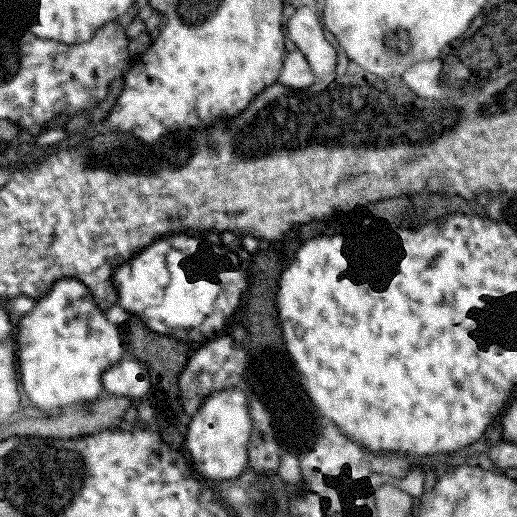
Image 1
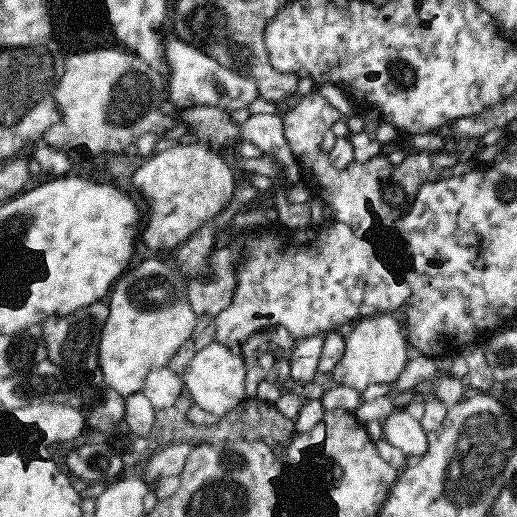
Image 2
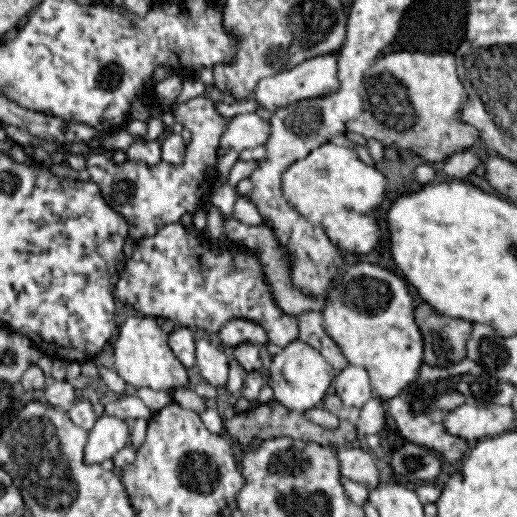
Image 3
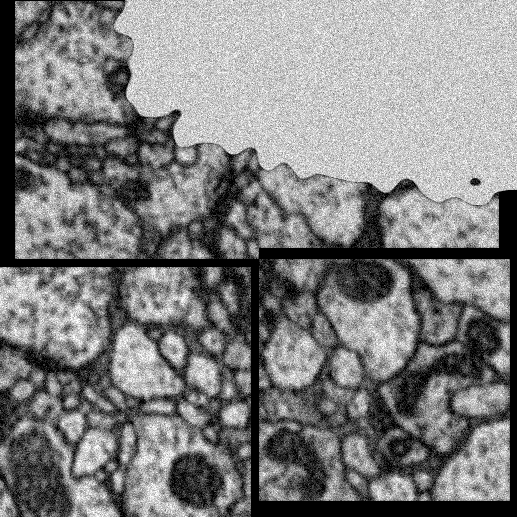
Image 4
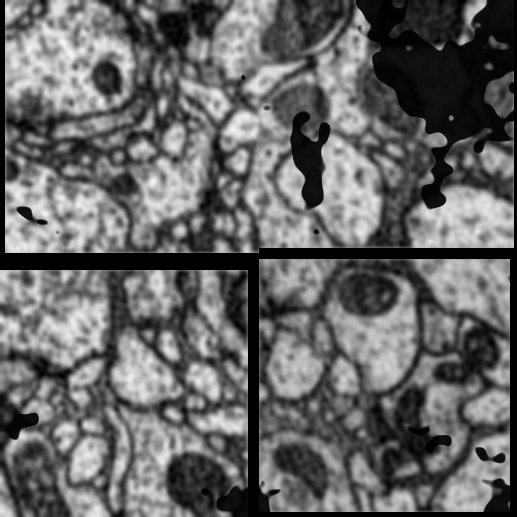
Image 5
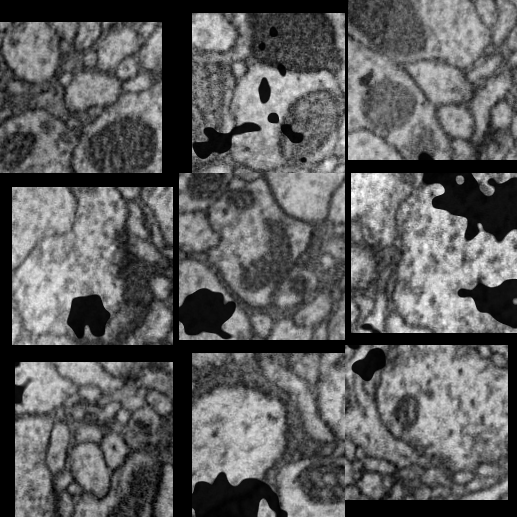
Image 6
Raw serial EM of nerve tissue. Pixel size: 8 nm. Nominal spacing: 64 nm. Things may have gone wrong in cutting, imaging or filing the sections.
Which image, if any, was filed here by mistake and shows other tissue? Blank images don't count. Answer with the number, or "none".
1

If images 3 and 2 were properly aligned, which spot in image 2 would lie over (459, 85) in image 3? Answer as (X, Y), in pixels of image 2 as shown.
(57, 85)

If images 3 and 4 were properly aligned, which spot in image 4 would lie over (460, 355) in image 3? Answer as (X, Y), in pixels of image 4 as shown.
(453, 338)

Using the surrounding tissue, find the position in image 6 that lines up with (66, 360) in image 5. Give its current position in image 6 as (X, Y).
(109, 366)

